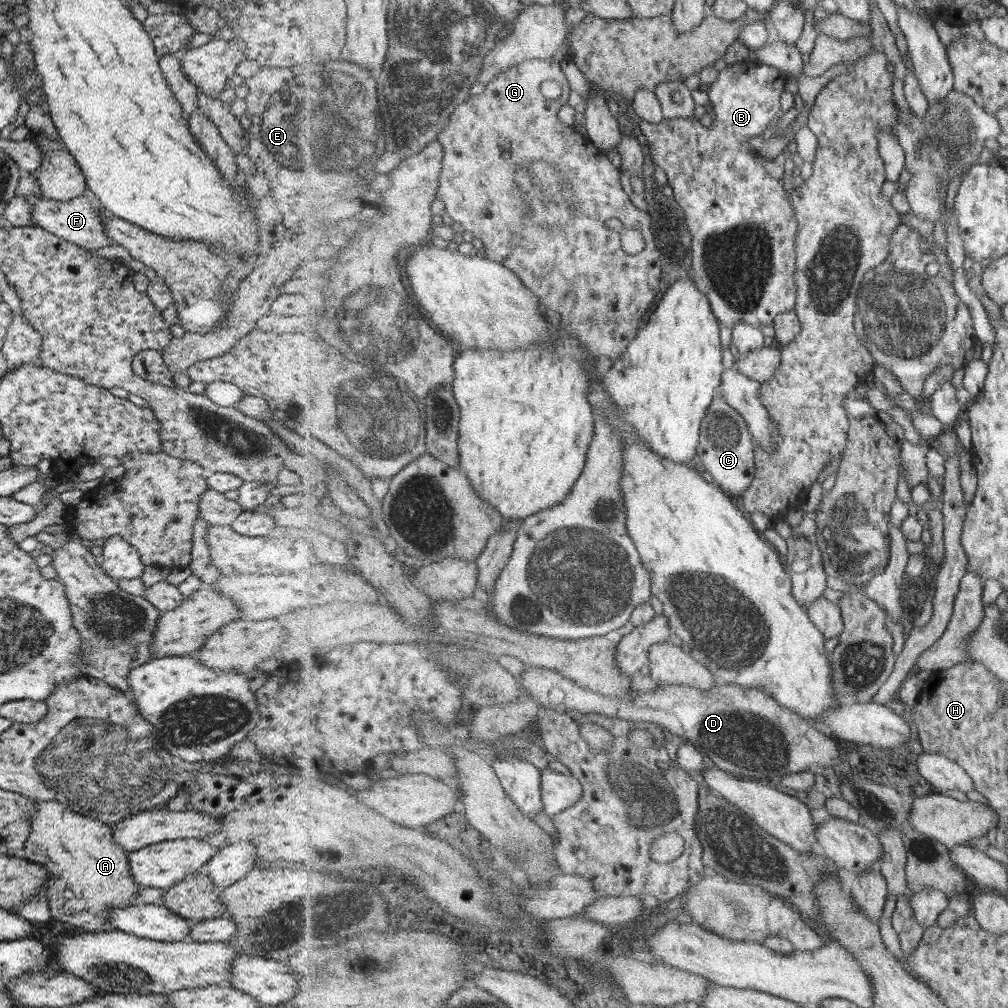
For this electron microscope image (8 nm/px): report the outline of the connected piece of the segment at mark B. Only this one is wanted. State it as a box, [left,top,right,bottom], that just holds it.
[638,62,799,330]

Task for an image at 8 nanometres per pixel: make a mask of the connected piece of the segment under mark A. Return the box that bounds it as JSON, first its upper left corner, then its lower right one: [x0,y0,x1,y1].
[23,799,140,932]

